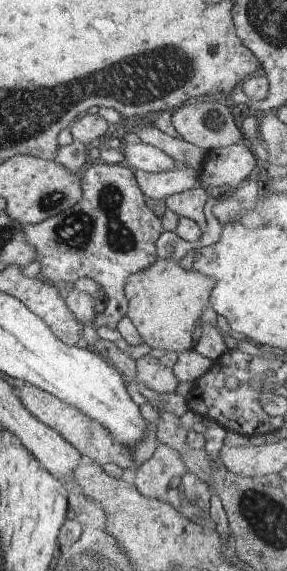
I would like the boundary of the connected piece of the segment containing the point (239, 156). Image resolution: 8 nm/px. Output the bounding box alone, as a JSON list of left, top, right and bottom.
[198,141,257,193]

